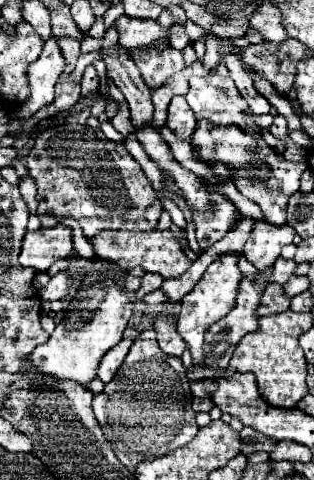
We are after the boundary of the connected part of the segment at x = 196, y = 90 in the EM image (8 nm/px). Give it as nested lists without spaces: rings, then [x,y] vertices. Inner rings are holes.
[[[209,74],[203,77],[192,76],[190,78],[190,92],[186,94],[186,100],[192,108],[192,112],[196,114],[196,120],[206,120],[210,122],[212,126],[238,126],[240,130],[248,132],[250,136],[256,136],[260,138],[262,136],[262,130],[268,130],[272,126],[272,120],[274,116],[252,116],[246,100],[240,96],[240,92],[236,90],[234,82],[230,77],[222,77],[217,74]],[[244,114],[250,114],[252,116],[252,122],[254,122],[254,128],[250,128],[244,120]]]

